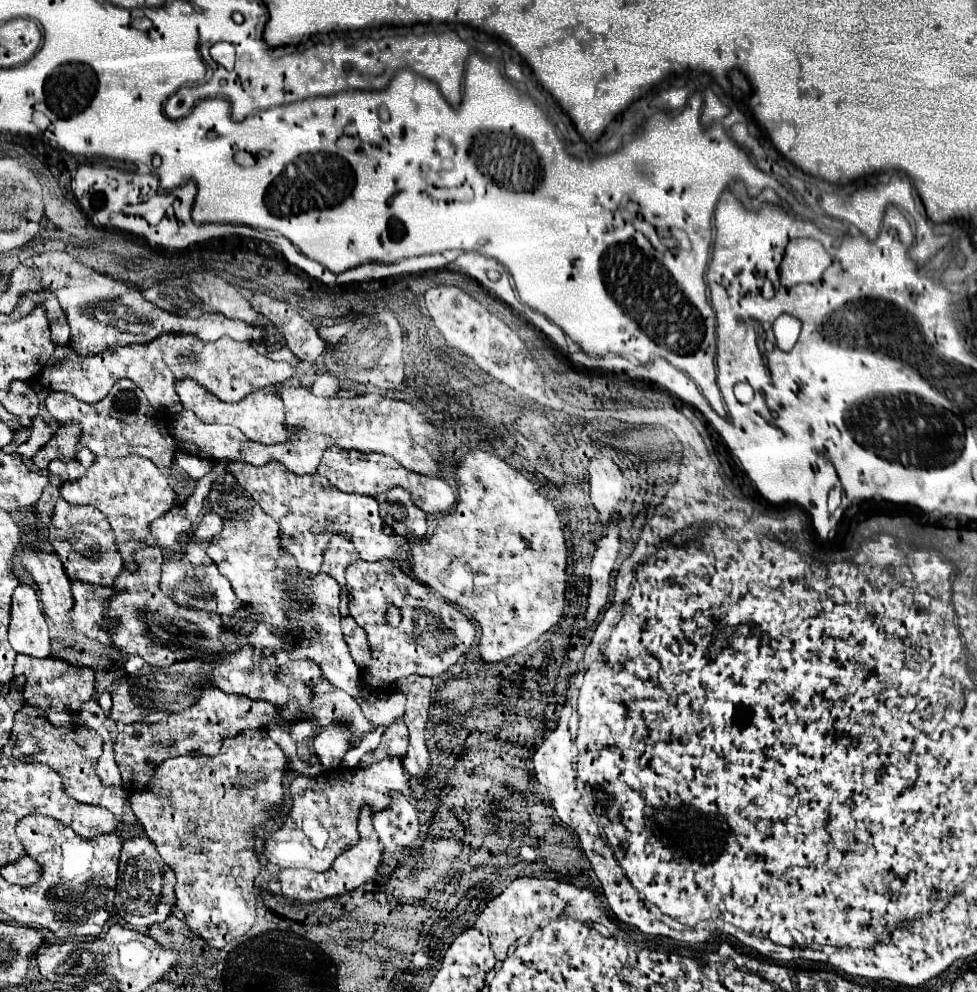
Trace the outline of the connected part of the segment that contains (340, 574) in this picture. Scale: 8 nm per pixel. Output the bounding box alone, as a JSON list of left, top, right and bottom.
[322,536,356,586]

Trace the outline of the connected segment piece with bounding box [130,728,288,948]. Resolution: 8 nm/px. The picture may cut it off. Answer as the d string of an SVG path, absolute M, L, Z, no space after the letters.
M260 728L260 730L246 730L232 736L232 738L226 738L222 742L222 748L216 756L176 756L176 758L168 758L166 762L162 762L162 766L158 766L156 770L156 786L152 786L150 792L144 792L144 794L130 794L130 804L132 804L132 812L136 814L138 822L142 824L146 836L154 842L158 854L162 856L162 860L174 870L174 876L176 876L176 886L174 886L174 892L176 892L176 908L184 912L186 916L186 924L190 926L190 930L194 934L198 934L200 938L204 938L212 948L224 948L228 942L232 942L234 938L240 938L244 936L254 920L256 920L256 892L254 892L254 880L256 876L260 874L260 860L256 856L256 850L254 850L254 828L260 826L258 820L270 820L274 818L276 812L280 812L280 806L284 802L284 792L282 792L282 778L284 774L288 772L286 768L286 754L284 750L268 736L266 728Z

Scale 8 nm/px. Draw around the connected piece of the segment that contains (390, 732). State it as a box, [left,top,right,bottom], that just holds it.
[358,722,408,770]

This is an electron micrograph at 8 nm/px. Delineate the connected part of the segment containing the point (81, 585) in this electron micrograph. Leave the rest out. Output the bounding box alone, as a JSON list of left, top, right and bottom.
[70,580,116,646]

